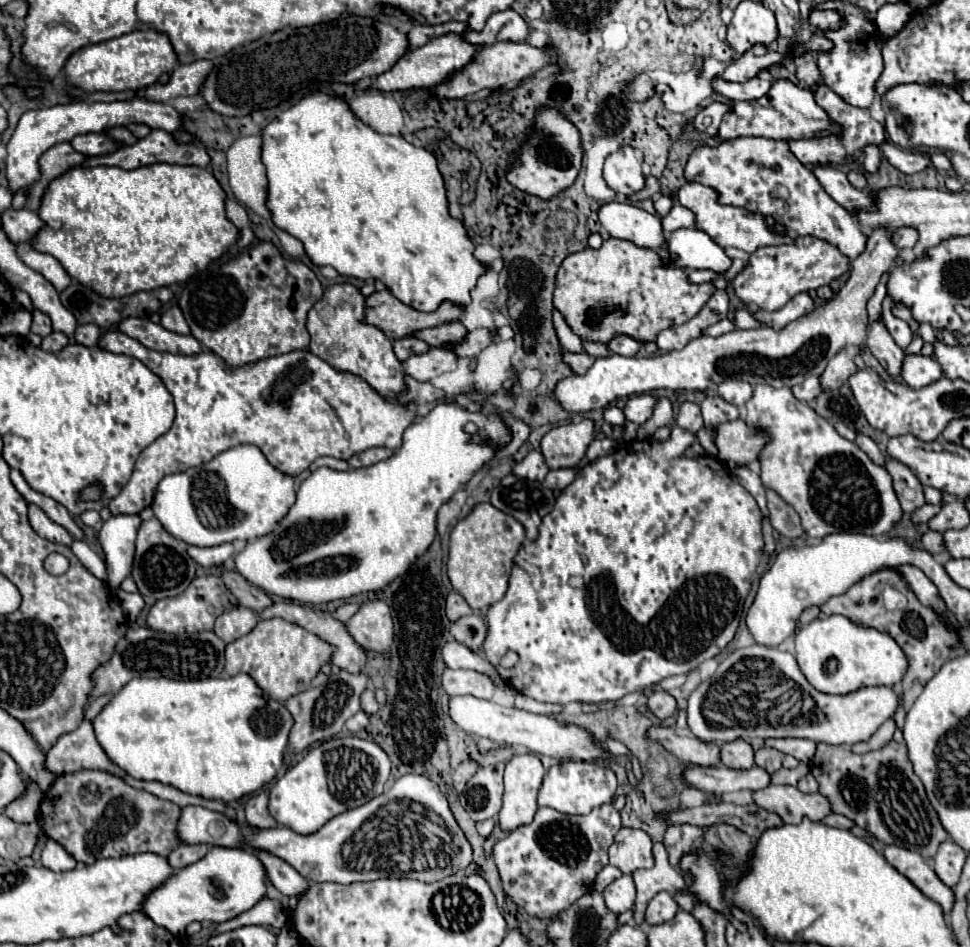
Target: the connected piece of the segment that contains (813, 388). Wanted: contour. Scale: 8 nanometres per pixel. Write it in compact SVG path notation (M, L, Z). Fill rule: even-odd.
M810 377L810 379L806 379L804 383L792 387L794 397L800 399L800 401L812 401L812 399L816 399L822 391L824 391L824 389L822 389L822 385L820 385L820 377Z

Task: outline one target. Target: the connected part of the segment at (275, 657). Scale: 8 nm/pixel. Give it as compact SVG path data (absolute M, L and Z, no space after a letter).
M262 619L248 635L226 645L226 675L248 673L258 687L274 701L284 703L292 695L306 691L310 681L332 657L332 645L324 643L306 629L284 619Z

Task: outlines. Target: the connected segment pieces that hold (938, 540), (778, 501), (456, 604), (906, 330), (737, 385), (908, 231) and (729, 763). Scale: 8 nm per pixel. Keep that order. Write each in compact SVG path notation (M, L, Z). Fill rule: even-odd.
M926 531L922 535L922 547L926 551L930 551L933 557L943 566L950 559L949 553L944 551L944 545L942 545L942 533L938 533L938 531Z
M766 491L766 497L768 497L772 527L784 537L800 537L804 531L798 513L780 495L774 495L774 491Z
M450 591L448 597L446 597L446 615L448 615L448 619L456 621L462 615L470 615L470 613L472 613L472 609L464 601L464 597L460 593L456 593L456 591Z
M887 294L882 303L883 321L886 323L888 331L890 331L892 339L896 341L896 345L898 345L900 349L906 349L908 343L912 341L912 331L910 331L910 327L908 327L906 321L902 321L902 319L898 319L898 317L892 315L891 306L892 299L890 299L890 296Z
M726 379L724 383L718 385L718 395L724 401L740 407L752 397L752 387L742 379Z
M900 227L894 231L892 235L892 241L898 249L906 249L906 247L914 247L916 241L918 241L918 231L914 227Z
M742 739L724 743L720 759L722 759L722 765L726 765L730 769L752 769L754 767L754 749L748 741L742 741Z

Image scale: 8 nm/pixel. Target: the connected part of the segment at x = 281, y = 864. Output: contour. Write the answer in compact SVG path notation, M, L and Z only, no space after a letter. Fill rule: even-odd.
M256 853L260 857L260 861L264 863L266 871L268 871L268 879L272 881L272 885L284 893L284 895L302 895L308 887L306 879L292 867L288 865L284 859L270 855L270 853Z

